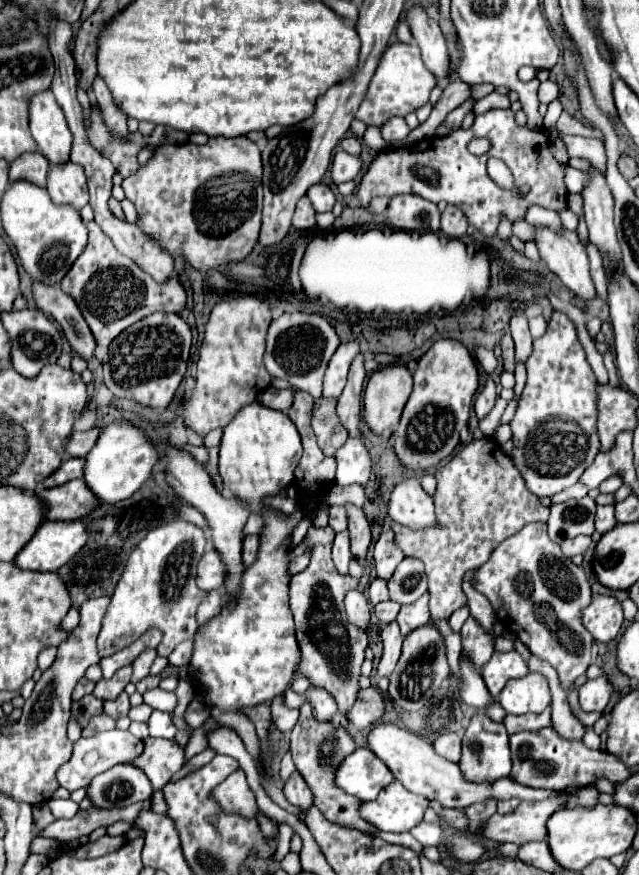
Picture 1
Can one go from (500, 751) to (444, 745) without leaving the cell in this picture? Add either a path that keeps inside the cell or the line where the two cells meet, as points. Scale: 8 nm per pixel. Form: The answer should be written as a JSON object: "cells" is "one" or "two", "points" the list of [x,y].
{"cells":"two","points":[[459,763],[461,758],[463,740],[462,732]]}

